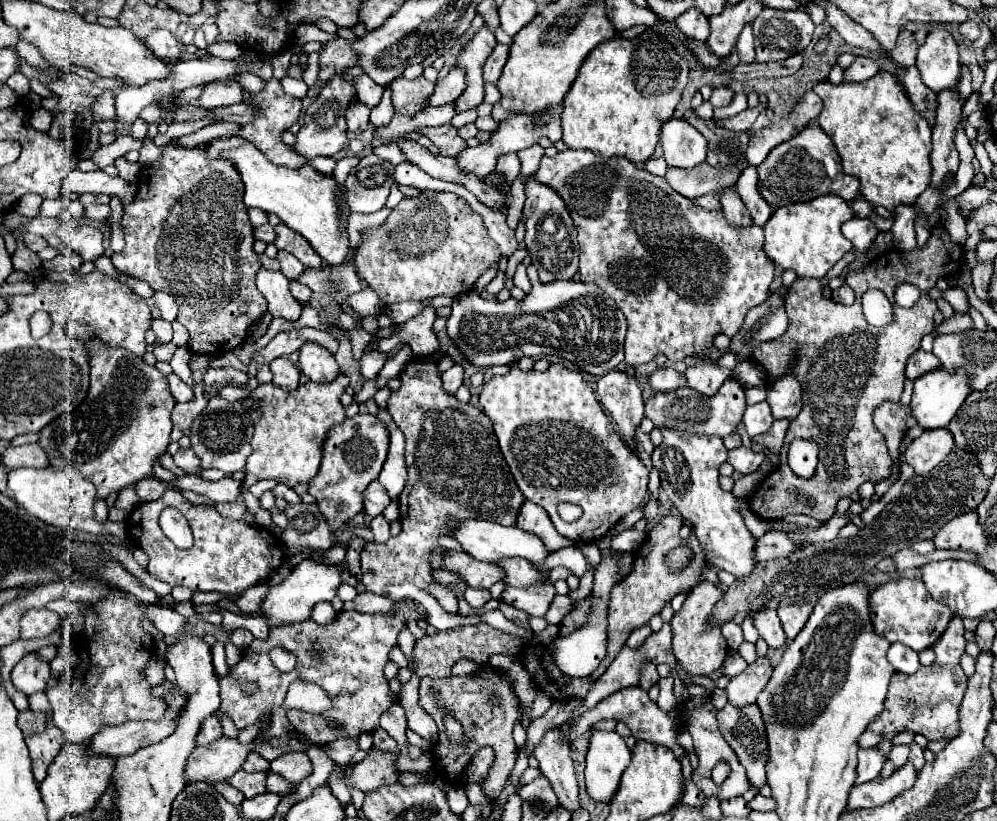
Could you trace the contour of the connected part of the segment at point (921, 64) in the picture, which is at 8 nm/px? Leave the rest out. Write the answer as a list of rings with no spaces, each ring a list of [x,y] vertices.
[[[930,26],[928,36],[924,40],[924,44],[918,48],[918,60],[916,60],[916,68],[920,70],[922,82],[934,90],[940,92],[944,88],[954,88],[960,76],[960,60],[958,60],[958,42],[954,40],[954,36],[942,28],[942,26]]]

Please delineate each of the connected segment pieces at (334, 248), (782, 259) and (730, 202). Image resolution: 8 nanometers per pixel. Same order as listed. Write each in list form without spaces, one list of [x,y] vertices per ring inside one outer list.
[[[214,138],[206,144],[206,154],[210,160],[228,160],[238,170],[244,182],[244,204],[248,208],[256,206],[276,214],[286,226],[302,234],[330,266],[346,260],[350,244],[348,238],[338,234],[338,202],[332,178],[318,174],[310,164],[304,164],[298,170],[276,166],[244,138]]]
[[[826,194],[802,204],[786,204],[778,208],[764,224],[764,252],[784,270],[794,270],[800,278],[824,278],[826,272],[852,248],[840,232],[840,224],[852,216],[852,208],[842,198]]]
[[[732,188],[724,190],[724,194],[720,196],[720,202],[722,202],[722,212],[726,216],[726,220],[730,222],[730,226],[734,226],[736,230],[742,230],[746,226],[752,226],[754,220],[748,212],[748,208],[744,206],[742,198],[738,196],[738,192],[734,192]]]

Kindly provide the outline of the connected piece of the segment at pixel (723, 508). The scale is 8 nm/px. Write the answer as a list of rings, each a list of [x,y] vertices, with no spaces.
[[[662,430],[662,444],[652,452],[652,466],[660,474],[660,482],[678,512],[694,526],[694,534],[706,554],[710,566],[722,568],[730,574],[744,576],[754,570],[754,536],[744,526],[742,508],[746,498],[736,498],[732,492],[724,492],[718,482],[718,468],[726,462],[728,450],[720,438],[706,438],[696,434],[678,434],[678,430]]]

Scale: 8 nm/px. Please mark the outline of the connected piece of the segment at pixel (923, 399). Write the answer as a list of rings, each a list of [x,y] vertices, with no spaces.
[[[946,368],[930,370],[930,372],[922,374],[920,378],[916,378],[916,382],[914,382],[914,394],[912,394],[912,402],[910,402],[912,416],[926,430],[944,428],[954,418],[954,414],[964,404],[964,400],[968,398],[970,392],[972,392],[970,376],[968,376],[966,370],[962,370],[962,368],[958,368],[954,372],[948,372]]]

